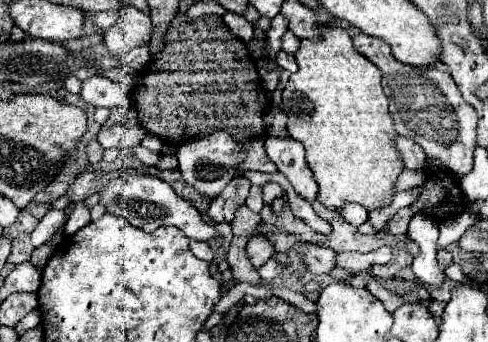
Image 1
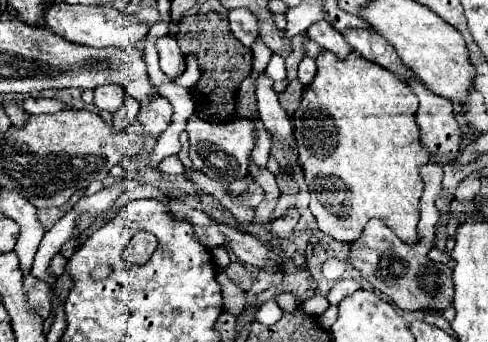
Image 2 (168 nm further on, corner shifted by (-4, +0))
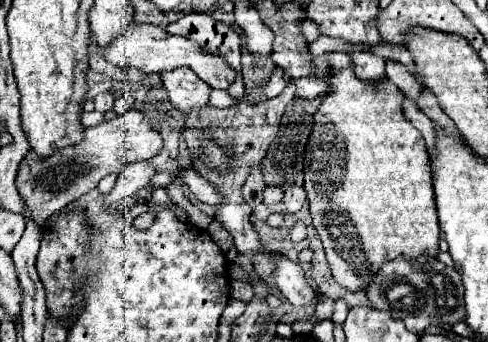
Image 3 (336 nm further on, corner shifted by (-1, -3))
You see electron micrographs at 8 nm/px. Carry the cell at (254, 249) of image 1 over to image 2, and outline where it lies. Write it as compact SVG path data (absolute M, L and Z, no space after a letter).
M292 208L288 214L276 218L276 220L272 222L272 232L274 232L274 236L276 236L276 238L288 238L290 232L292 232L292 228L296 226L298 218L300 218L298 208Z

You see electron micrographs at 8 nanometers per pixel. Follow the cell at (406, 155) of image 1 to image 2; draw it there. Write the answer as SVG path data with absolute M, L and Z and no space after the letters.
M426 164L422 166L422 176L426 180L426 190L422 196L422 214L418 228L426 228L426 234L416 244L404 244L390 228L380 228L380 240L378 238L366 238L366 246L354 246L350 252L348 262L360 274L372 282L374 288L380 284L380 292L392 300L396 300L396 306L404 312L416 312L416 310L432 310L432 312L444 312L454 302L454 282L452 282L452 268L440 262L432 262L428 258L430 248L434 246L434 226L438 222L438 210L434 206L436 194L442 190L442 168L438 164Z

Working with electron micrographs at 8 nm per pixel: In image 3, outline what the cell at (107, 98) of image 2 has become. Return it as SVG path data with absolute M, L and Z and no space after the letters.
M99 93L97 97L93 97L93 103L95 103L95 109L105 113L109 109L113 109L113 103L115 103L115 95L113 93Z

